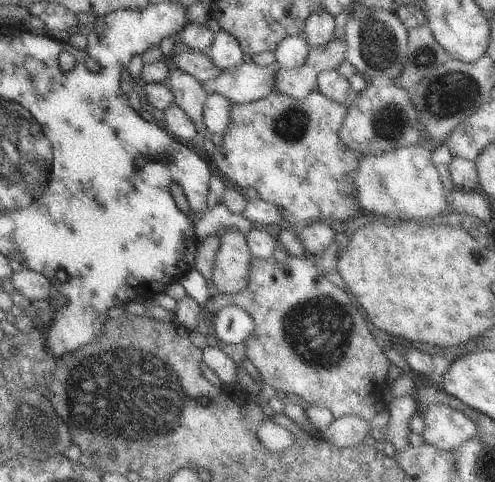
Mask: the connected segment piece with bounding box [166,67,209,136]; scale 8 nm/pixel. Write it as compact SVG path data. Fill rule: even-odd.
M178 67L170 71L166 82L174 93L174 103L186 111L186 114L195 122L197 132L204 136L207 128L203 123L203 108L209 94L203 84Z

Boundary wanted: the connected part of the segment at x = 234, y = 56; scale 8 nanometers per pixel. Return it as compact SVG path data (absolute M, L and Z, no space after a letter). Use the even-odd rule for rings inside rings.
M224 29L215 33L208 55L213 60L213 64L222 70L240 66L246 60L237 38Z

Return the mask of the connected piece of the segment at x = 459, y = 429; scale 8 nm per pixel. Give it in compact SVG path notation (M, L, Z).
M431 404L423 414L425 422L425 429L422 438L432 446L435 446L441 451L449 451L458 448L462 443L467 440L473 439L478 436L476 424L470 420L463 412L456 410L451 406L445 404Z

